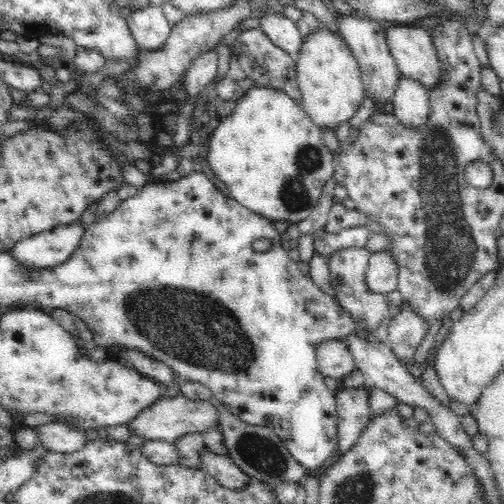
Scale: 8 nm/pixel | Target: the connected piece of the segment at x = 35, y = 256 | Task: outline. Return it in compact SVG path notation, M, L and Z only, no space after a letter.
M79 221L20 240L9 250L16 262L31 268L54 268L78 248L86 227Z

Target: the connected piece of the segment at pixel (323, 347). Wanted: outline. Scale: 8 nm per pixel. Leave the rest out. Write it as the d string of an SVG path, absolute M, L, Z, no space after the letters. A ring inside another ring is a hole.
M342 337L326 339L316 347L319 371L338 382L355 369L355 362Z

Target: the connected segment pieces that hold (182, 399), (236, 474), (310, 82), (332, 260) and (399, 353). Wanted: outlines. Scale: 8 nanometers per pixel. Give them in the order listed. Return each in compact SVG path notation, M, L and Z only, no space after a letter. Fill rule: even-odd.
M182 393L170 398L161 397L154 404L139 412L127 426L131 435L141 437L144 441L160 440L173 444L186 434L200 434L200 432L219 426L218 405L218 402L211 402L211 399L202 401L188 399Z
M207 451L201 455L202 470L220 482L224 488L234 491L245 490L254 479L245 474L231 459Z
M325 27L308 34L302 41L295 63L297 82L302 94L300 106L320 130L335 130L341 122L352 118L366 95L359 64L340 34Z
M344 248L344 250L336 250L332 256L328 256L328 270L330 275L330 284L334 292L336 302L348 311L354 322L362 316L365 328L360 328L371 332L377 328L385 317L388 310L385 294L374 294L368 292L365 274L367 272L368 259L372 252L365 248Z
M404 298L398 308L400 312L389 320L387 338L398 360L414 364L414 352L424 340L430 326L414 312Z

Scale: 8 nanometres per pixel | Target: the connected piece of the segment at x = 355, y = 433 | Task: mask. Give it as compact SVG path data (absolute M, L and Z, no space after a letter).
M370 387L344 388L335 393L337 406L338 452L346 453L360 438L372 416L367 396Z

